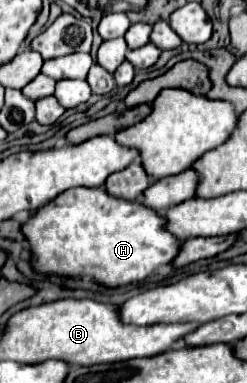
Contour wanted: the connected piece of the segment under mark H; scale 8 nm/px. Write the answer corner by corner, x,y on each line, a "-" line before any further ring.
72,188
48,202
22,226
32,248
32,264
42,274
94,276
104,286
146,280
156,268
174,262
182,240
166,230
166,216
138,200
120,200
100,188

